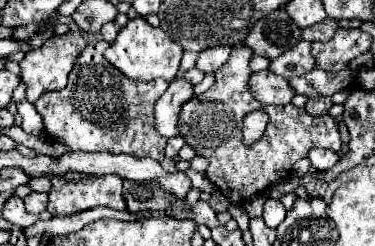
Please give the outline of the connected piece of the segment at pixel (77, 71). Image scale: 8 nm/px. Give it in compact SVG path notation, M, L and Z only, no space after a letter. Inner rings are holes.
M107 41L89 43L81 51L81 57L77 57L67 87L39 97L35 107L45 121L45 131L53 141L65 143L71 151L127 153L133 157L151 157L161 163L167 139L153 129L153 105L169 83L165 79L149 83L127 79L103 57L107 47Z

